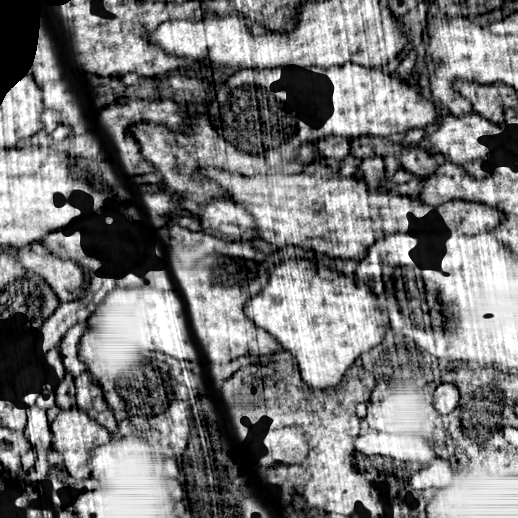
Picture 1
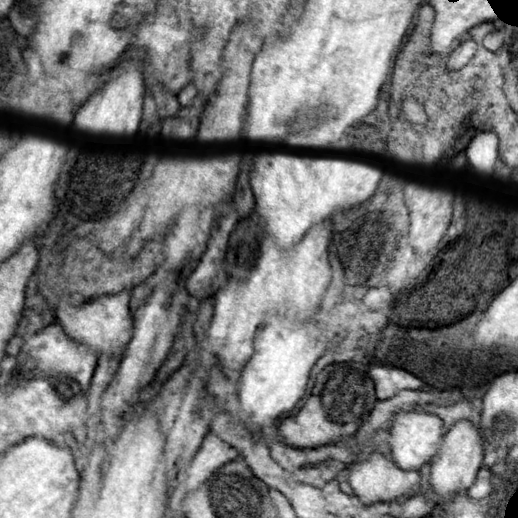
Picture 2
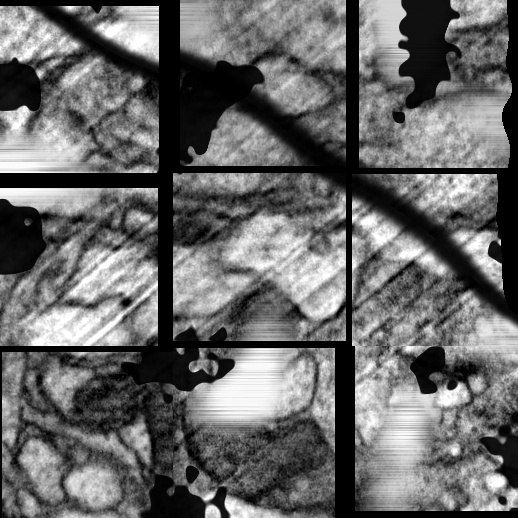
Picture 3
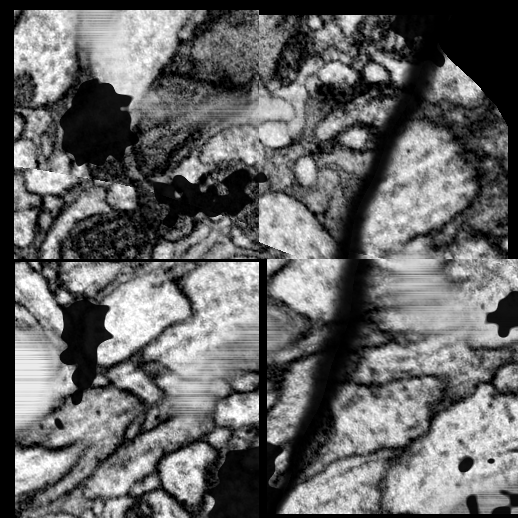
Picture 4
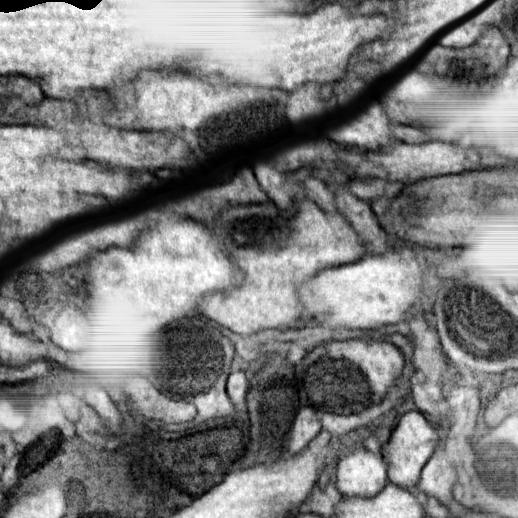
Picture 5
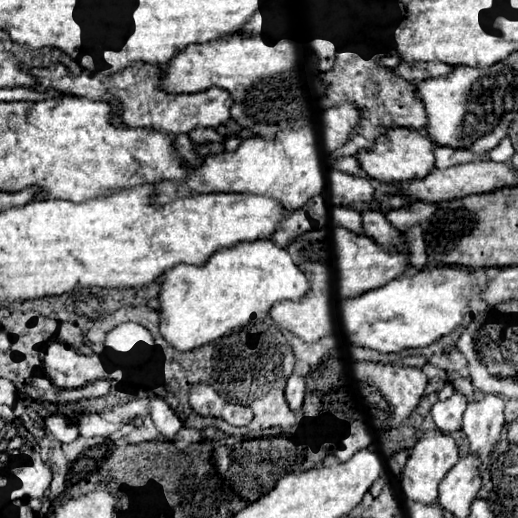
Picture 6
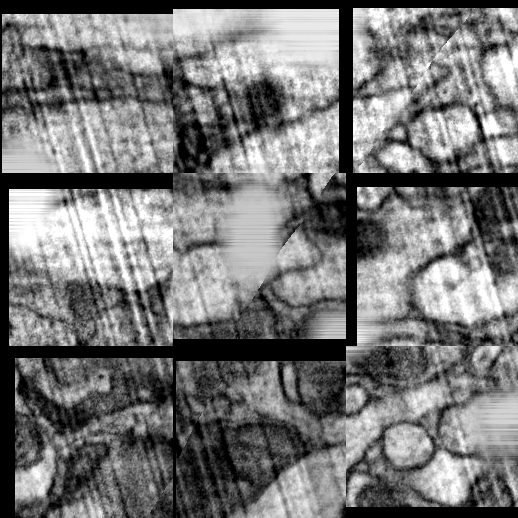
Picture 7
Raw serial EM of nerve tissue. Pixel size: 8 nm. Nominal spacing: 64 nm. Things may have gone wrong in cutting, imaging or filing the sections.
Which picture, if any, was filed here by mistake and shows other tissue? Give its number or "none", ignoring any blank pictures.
none

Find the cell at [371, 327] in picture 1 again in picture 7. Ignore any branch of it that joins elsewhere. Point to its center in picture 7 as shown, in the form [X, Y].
[211, 284]

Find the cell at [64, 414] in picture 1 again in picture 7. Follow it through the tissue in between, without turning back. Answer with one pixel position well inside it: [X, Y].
[465, 431]

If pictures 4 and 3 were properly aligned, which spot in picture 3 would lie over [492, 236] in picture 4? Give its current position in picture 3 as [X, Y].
[492, 196]

